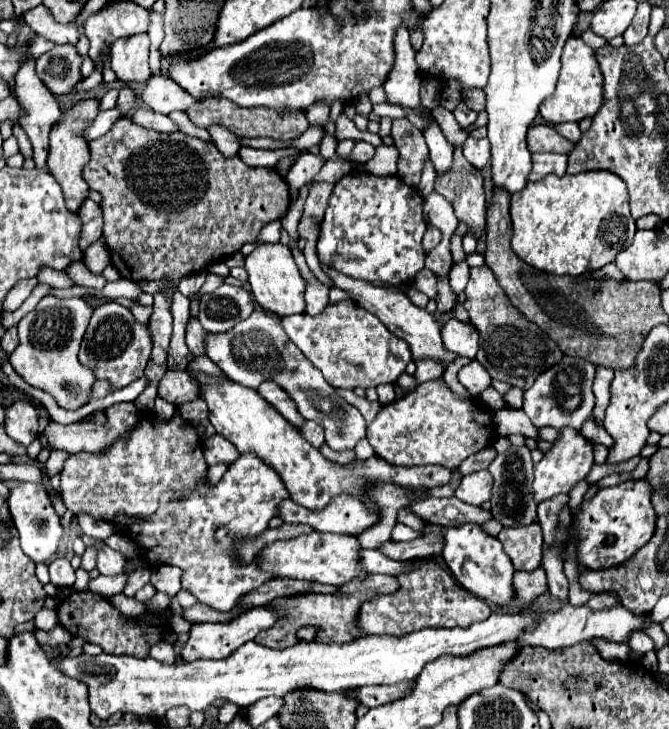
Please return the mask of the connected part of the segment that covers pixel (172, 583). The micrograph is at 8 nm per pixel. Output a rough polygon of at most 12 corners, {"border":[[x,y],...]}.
{"border":[[174,566],[152,570],[152,586],[172,598],[172,616],[182,616],[176,602],[182,570]]}

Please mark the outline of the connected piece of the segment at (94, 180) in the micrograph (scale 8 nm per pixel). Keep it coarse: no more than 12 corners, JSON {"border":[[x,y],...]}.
{"border":[[120,118],[82,178],[112,264],[180,278],[290,206],[274,168]]}

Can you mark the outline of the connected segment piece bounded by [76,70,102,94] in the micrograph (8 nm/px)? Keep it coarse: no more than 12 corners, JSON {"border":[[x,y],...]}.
{"border":[[94,70],[78,84],[76,94],[96,90],[102,84],[102,74]]}

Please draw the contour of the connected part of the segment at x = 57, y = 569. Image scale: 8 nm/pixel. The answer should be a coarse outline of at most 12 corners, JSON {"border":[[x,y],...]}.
{"border":[[66,558],[50,562],[50,582],[70,588],[74,570]]}

